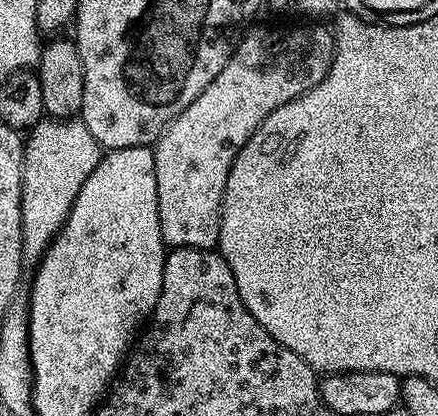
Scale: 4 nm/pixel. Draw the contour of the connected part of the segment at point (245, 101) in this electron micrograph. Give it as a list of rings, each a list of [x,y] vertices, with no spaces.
[[[321,22],[301,24],[298,28],[250,27],[237,41],[237,49],[231,54],[227,66],[215,74],[215,78],[168,126],[161,131],[155,142],[155,178],[157,179],[157,201],[159,202],[159,226],[161,237],[170,249],[217,248],[221,229],[221,203],[225,197],[227,174],[243,150],[243,146],[255,134],[255,130],[279,106],[299,98],[307,90],[319,86],[331,70],[333,61],[333,34]]]

